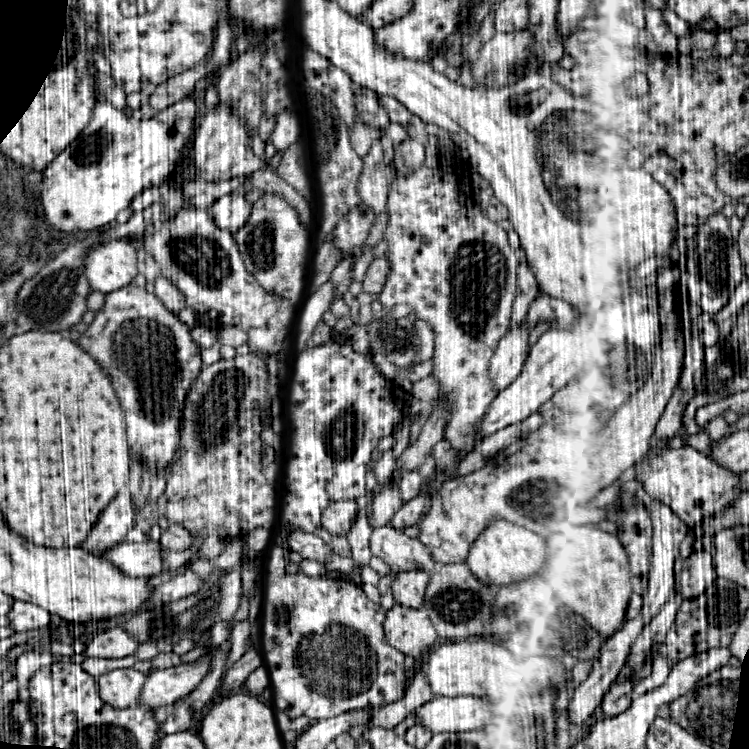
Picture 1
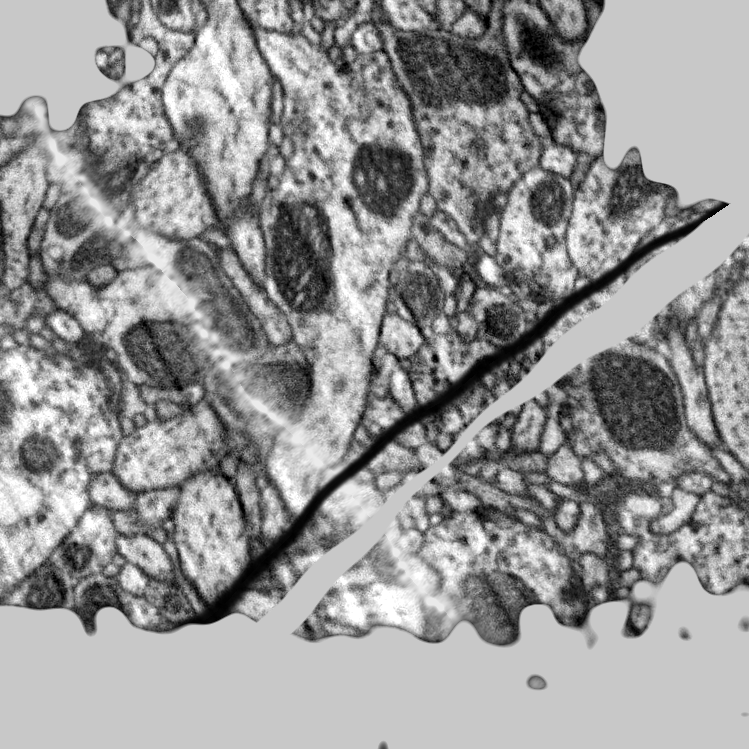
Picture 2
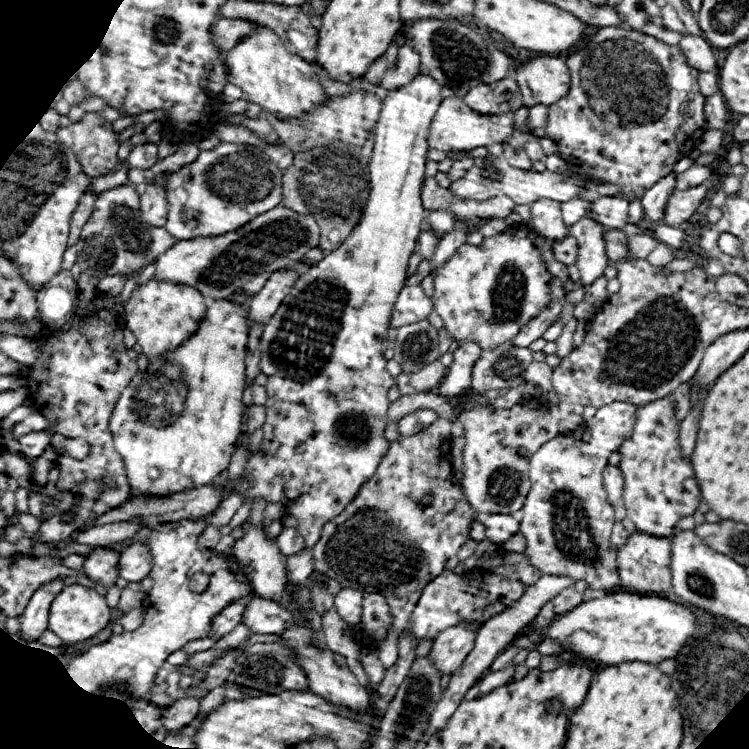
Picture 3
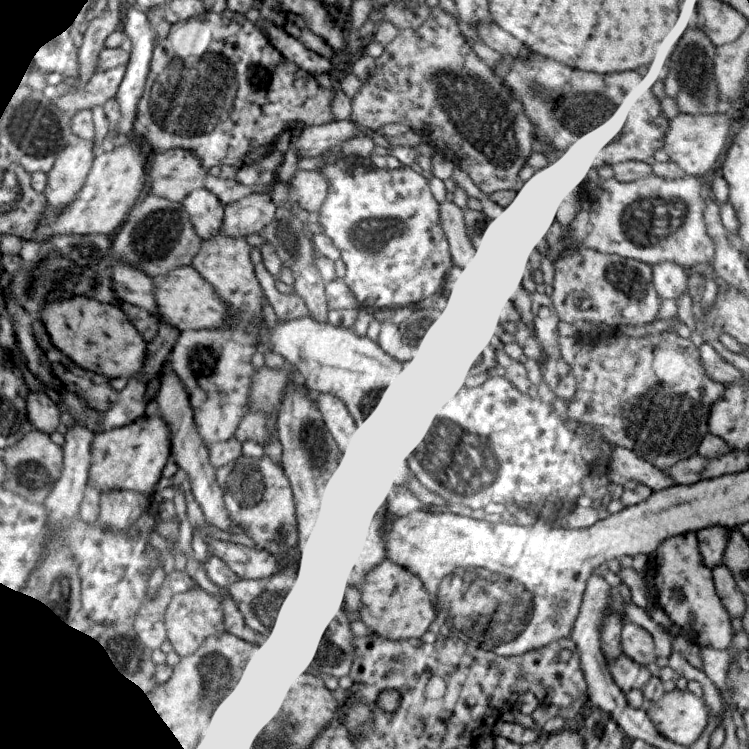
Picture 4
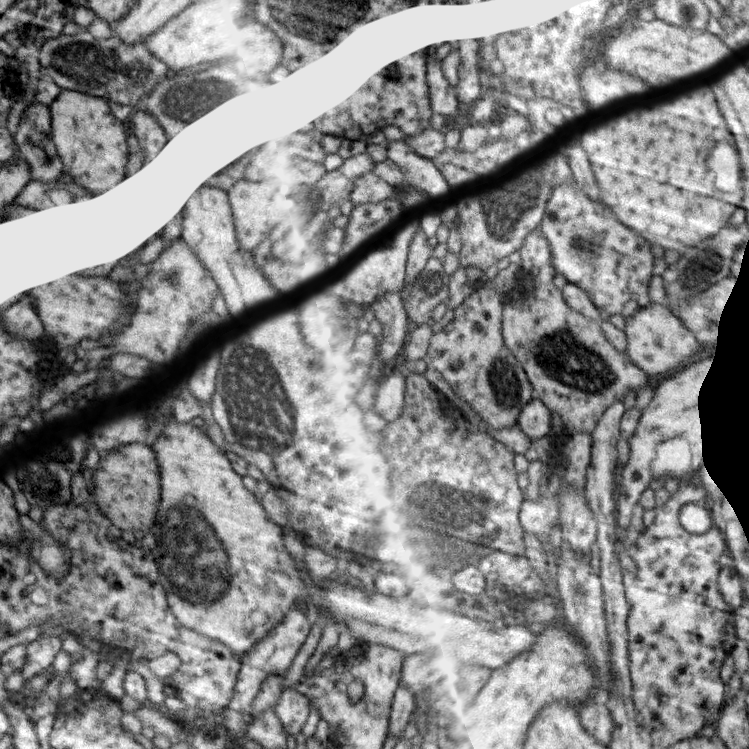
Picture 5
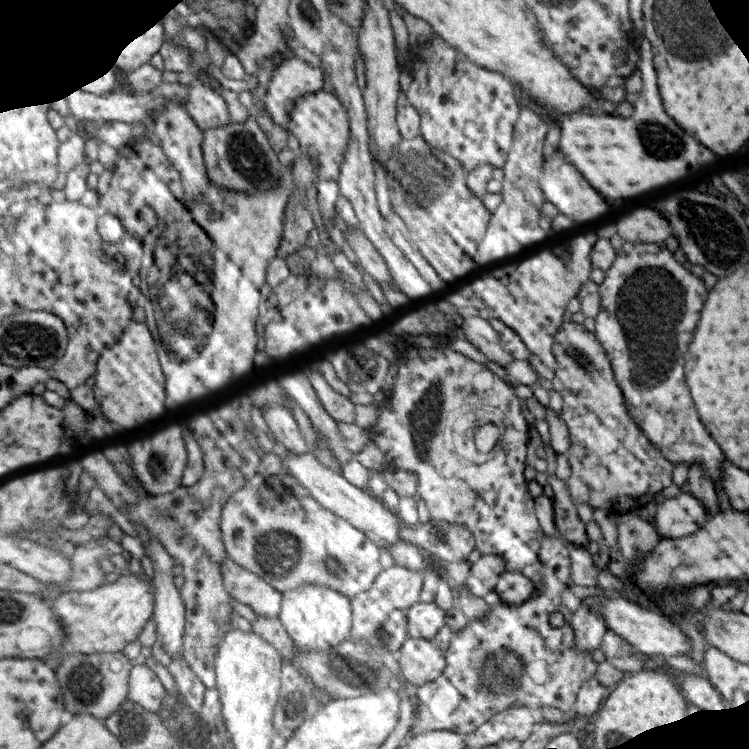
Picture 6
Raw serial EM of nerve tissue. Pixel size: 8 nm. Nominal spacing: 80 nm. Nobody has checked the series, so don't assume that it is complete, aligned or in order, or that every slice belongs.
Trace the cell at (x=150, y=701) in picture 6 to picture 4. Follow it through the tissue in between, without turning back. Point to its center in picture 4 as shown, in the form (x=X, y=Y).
(x=44, y=415)

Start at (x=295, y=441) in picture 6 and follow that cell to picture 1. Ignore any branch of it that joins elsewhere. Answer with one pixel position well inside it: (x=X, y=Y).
(x=508, y=360)

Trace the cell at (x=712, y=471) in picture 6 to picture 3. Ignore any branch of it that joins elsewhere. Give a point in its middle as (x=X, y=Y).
(x=659, y=488)

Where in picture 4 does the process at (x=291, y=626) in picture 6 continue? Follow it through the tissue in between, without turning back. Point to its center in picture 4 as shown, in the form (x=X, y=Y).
(x=185, y=301)

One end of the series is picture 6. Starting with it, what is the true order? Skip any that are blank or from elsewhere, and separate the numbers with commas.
6, 1, 4, 5, 3, 2

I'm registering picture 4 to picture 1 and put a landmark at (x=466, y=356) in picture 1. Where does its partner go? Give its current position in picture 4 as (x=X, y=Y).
(x=360, y=380)

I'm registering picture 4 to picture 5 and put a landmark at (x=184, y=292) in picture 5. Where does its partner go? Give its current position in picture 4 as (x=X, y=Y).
(x=218, y=370)

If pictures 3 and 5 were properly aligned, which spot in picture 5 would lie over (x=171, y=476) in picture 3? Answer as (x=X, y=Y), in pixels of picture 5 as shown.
(x=259, y=621)

